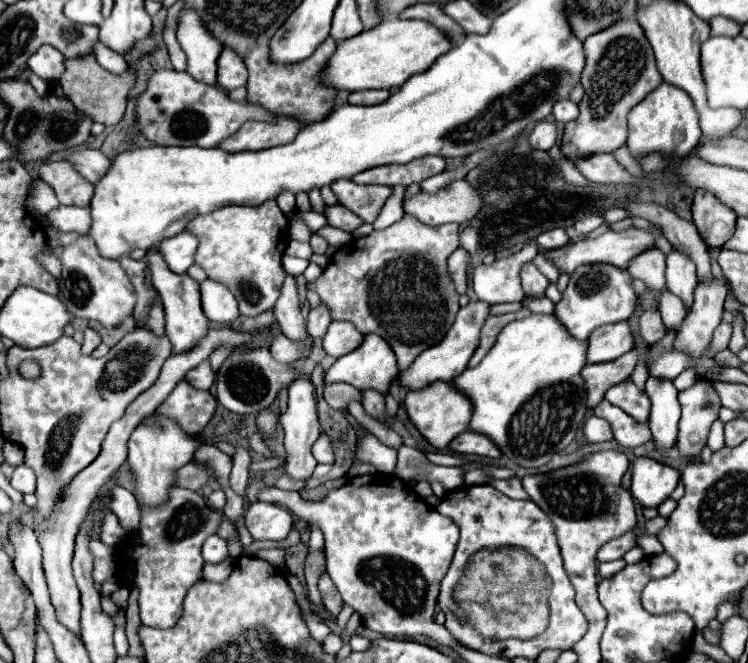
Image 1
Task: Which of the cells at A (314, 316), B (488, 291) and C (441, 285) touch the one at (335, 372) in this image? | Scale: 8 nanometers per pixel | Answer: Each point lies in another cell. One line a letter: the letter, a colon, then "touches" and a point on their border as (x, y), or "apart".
A: apart
B: apart
C: touches (388, 345)

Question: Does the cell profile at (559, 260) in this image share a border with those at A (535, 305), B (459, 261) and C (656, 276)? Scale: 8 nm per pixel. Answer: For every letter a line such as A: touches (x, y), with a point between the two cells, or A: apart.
A: apart
B: apart
C: touches (638, 253)

